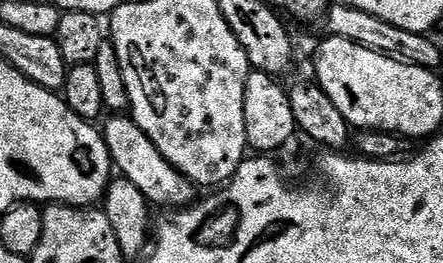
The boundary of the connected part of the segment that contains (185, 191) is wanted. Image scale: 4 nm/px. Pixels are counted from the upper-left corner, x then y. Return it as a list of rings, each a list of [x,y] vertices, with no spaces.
[[[117,113],[107,119],[104,120],[106,123],[103,134],[112,166],[116,170],[118,167],[123,178],[132,181],[135,189],[139,189],[139,193],[143,193],[143,197],[148,199],[150,204],[157,206],[158,203],[161,209],[176,209],[188,207],[194,202],[195,185],[187,177],[183,177],[179,169],[169,164],[167,157],[163,157],[159,149],[155,149],[151,137],[147,137],[147,133],[143,133],[143,129],[139,129],[139,125],[134,123],[132,118]]]

